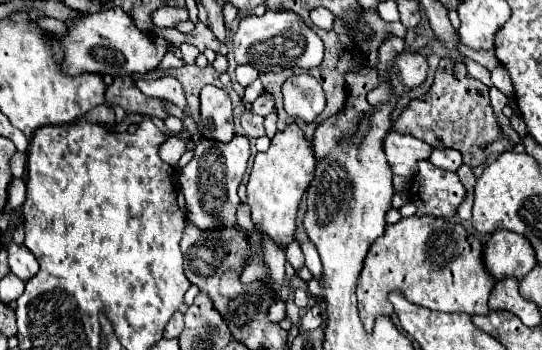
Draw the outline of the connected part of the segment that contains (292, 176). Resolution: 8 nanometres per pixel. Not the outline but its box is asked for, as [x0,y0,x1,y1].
[246,124,314,248]

